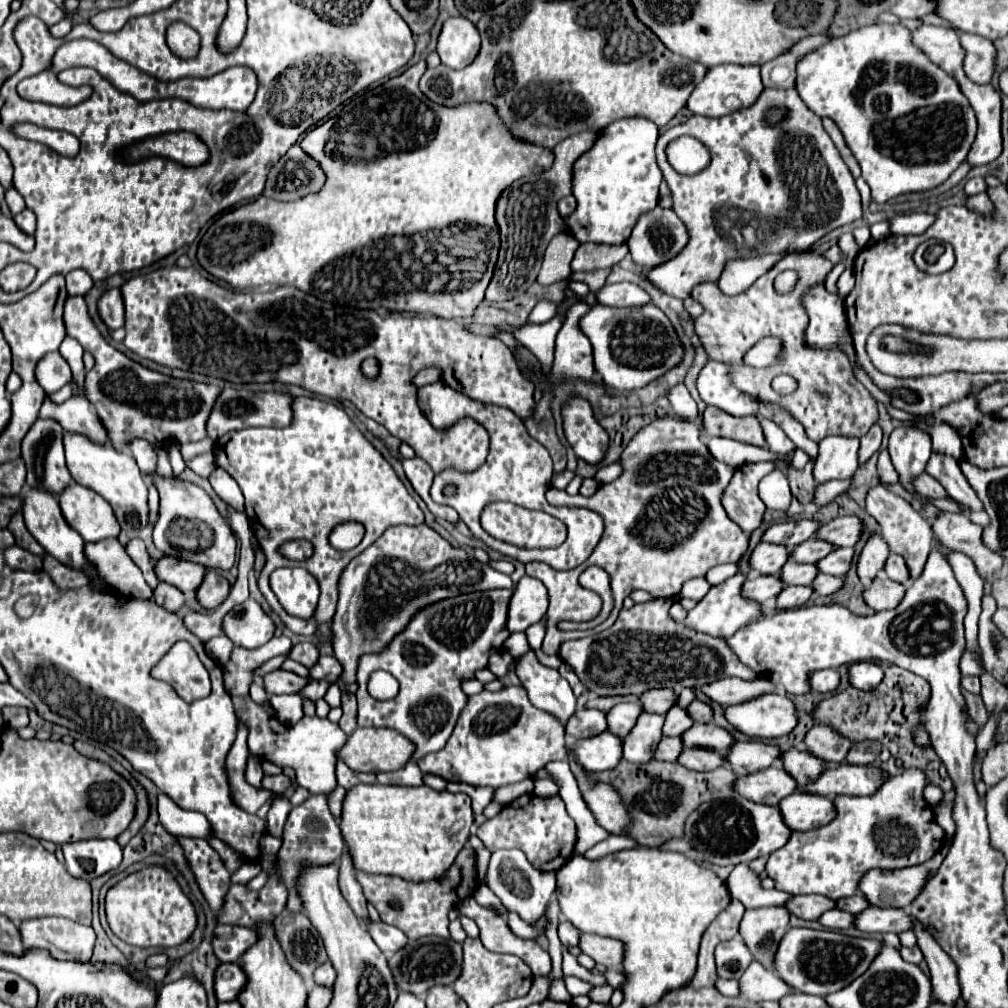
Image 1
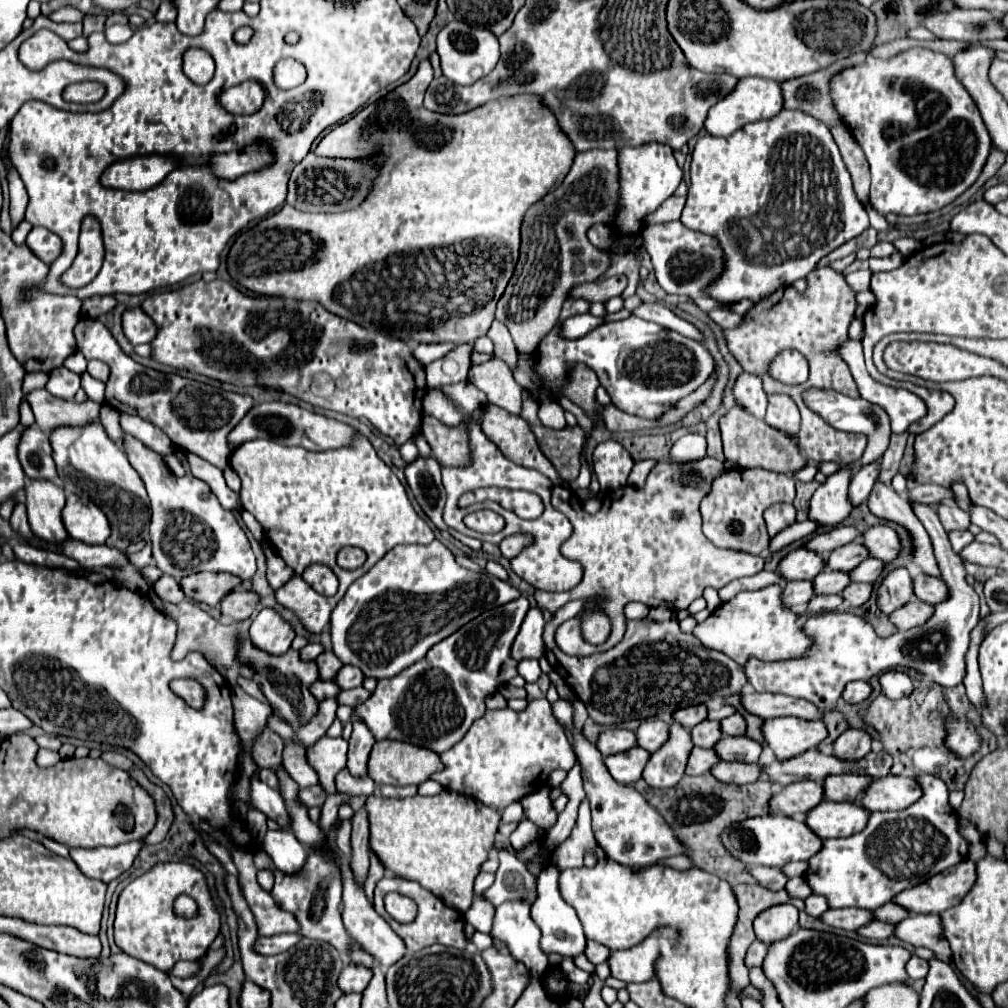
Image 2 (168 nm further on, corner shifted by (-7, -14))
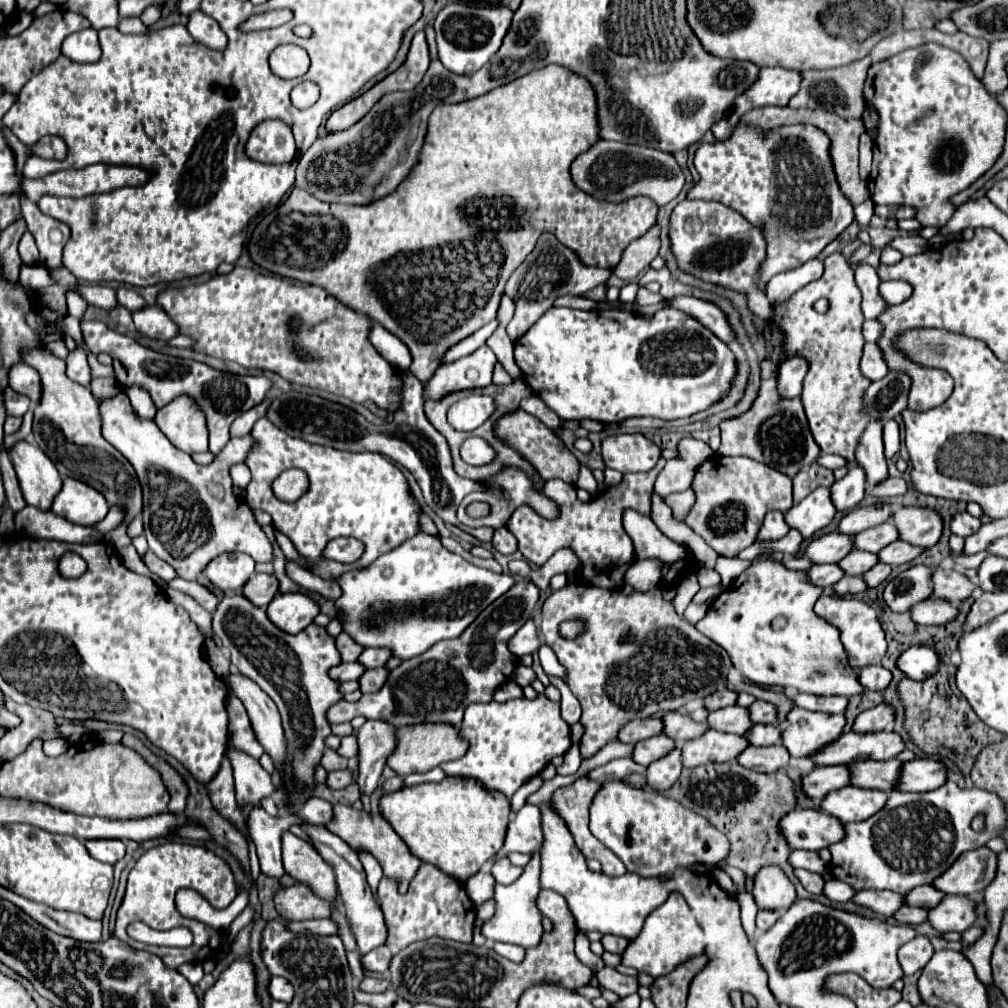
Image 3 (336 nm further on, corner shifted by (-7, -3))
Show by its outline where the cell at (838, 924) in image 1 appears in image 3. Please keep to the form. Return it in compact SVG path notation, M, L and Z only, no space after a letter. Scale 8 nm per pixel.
M901 906L893 918L901 924L909 924L909 926L915 926L915 924L921 924L927 920L927 910L925 908L911 908L911 906Z

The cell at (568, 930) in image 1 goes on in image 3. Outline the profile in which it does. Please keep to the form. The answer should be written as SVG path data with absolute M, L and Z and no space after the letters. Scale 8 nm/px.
M603 936L601 938L601 944L607 952L613 952L613 954L621 954L625 950L625 946L629 944L627 938L621 938L621 936Z

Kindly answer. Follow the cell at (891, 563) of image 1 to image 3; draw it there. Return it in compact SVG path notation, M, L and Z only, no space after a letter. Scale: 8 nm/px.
M937 568L933 570L931 578L933 578L933 594L949 602L961 602L975 590L975 586L967 580L967 576L957 570Z

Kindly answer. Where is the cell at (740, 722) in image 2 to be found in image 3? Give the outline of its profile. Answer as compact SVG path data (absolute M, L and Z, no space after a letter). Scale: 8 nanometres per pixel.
M755 700L751 706L749 706L749 718L751 722L765 722L765 724L771 724L775 722L775 708L767 702L761 702L761 700Z

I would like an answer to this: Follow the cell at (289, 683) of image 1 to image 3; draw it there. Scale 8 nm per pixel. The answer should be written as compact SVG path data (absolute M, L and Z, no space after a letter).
M337 664L329 670L329 678L337 680L337 682L345 682L345 680L357 680L357 676L361 676L365 668L361 668L361 664Z

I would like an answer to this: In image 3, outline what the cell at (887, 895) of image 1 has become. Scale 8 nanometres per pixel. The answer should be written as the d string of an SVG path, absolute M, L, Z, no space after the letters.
M975 848L961 854L945 874L931 882L943 894L981 894L995 878L997 860L989 848Z

